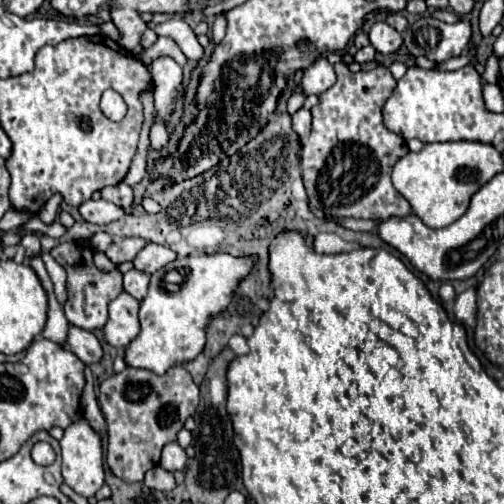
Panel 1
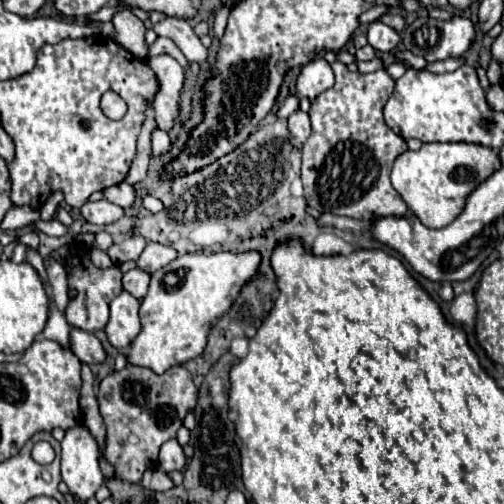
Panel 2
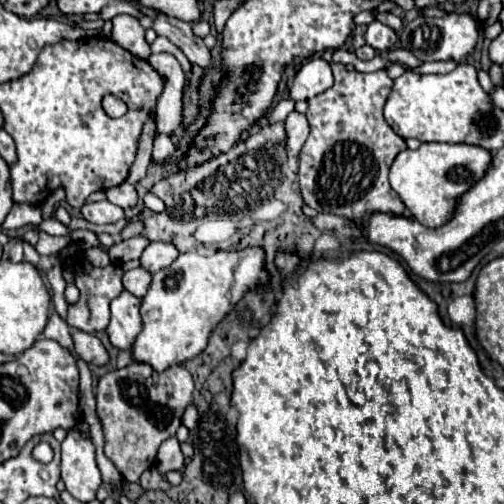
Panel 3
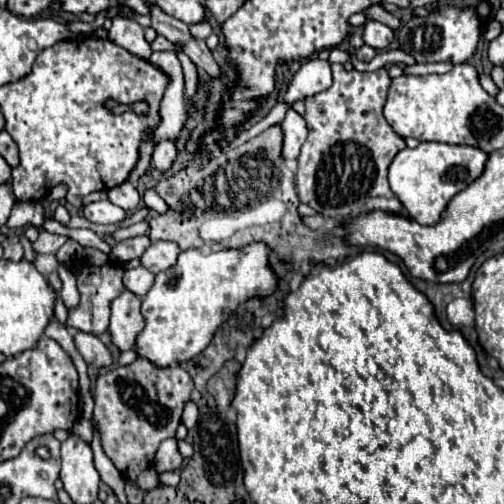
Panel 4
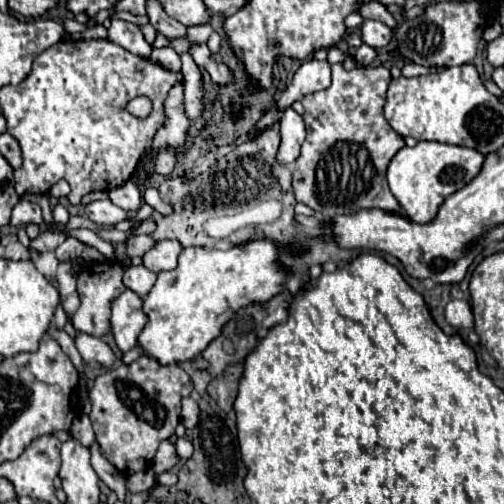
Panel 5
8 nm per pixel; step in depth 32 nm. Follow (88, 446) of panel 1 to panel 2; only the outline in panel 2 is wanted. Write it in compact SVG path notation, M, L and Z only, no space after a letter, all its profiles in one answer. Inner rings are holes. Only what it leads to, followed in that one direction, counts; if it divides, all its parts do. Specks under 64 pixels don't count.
M84 424L66 430L62 440L62 480L66 486L102 486L98 444Z

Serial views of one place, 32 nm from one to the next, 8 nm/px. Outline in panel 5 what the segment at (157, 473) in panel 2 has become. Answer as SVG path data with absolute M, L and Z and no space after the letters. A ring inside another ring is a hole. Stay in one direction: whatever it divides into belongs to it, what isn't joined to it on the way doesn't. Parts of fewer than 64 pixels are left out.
M144 470L144 472L136 472L132 476L126 476L126 490L128 492L148 492L156 486L156 476L154 470Z

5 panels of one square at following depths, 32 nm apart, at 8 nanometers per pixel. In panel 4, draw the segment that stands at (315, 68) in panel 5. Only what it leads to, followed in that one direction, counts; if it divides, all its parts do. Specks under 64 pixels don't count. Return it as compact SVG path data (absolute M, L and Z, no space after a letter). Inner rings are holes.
M310 58L306 60L300 70L294 74L282 102L292 104L296 100L304 100L306 96L314 96L332 86L332 72L328 60Z

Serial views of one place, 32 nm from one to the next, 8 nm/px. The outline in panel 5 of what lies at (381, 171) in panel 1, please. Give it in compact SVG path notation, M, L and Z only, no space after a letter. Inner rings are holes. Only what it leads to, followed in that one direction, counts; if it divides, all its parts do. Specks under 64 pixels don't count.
M332 64L332 84L326 90L312 92L302 98L306 140L302 144L302 154L296 160L296 170L292 172L292 190L296 202L310 206L324 218L332 218L338 214L354 214L366 208L400 212L400 204L392 196L386 182L386 168L392 156L400 148L404 148L404 138L390 128L382 112L386 104L388 84L390 84L390 70L384 64L376 68L354 68L354 70L344 70L342 64Z

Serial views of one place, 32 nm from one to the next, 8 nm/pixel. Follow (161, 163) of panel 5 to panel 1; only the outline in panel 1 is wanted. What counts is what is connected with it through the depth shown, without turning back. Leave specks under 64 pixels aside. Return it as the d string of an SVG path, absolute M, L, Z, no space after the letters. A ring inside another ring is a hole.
M154 122L152 130L150 130L150 142L152 142L154 150L162 150L168 144L168 132L166 132L166 128L162 124Z

